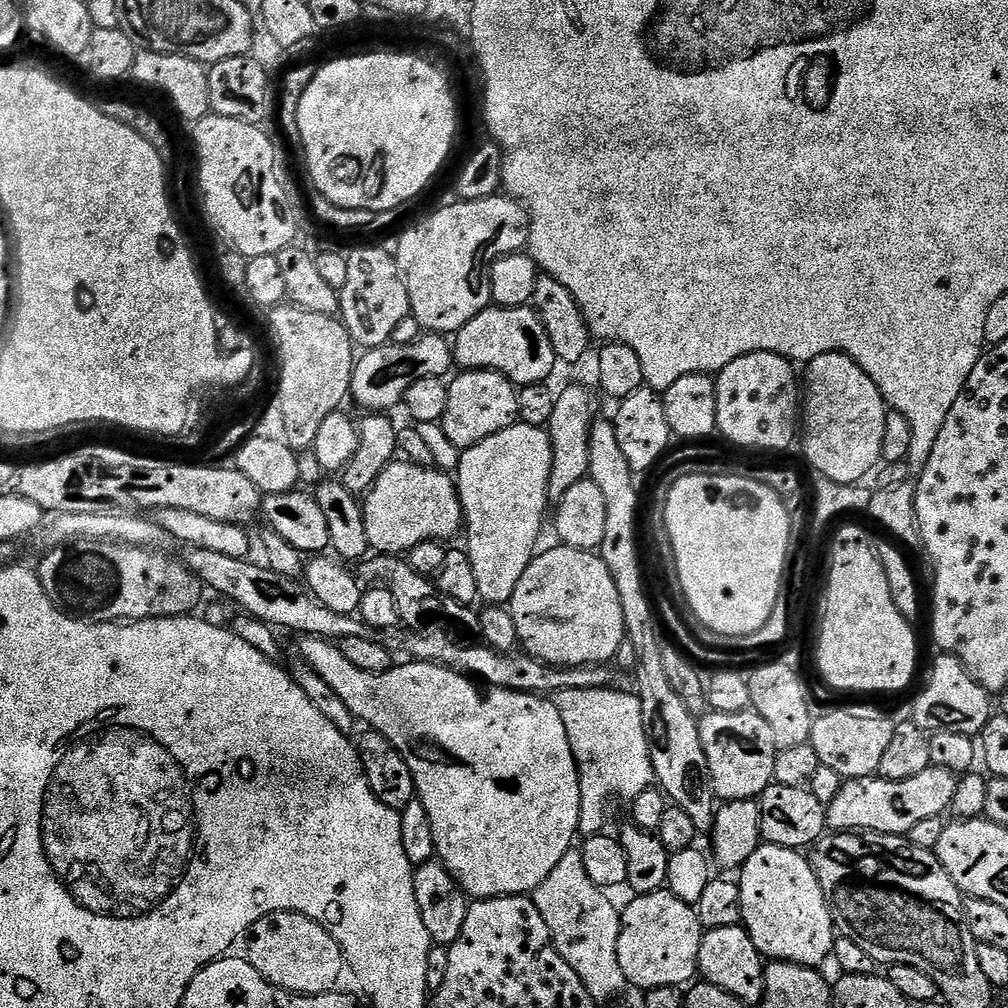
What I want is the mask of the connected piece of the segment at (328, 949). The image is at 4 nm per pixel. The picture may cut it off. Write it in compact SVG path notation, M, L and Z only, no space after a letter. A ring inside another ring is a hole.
M275 912L266 918L258 918L258 922L250 926L247 936L243 937L243 944L243 959L248 960L250 966L254 966L254 970L262 974L262 978L282 990L297 992L299 996L317 996L333 991L339 985L336 983L339 982L344 968L346 969L346 959L335 938L322 925L306 918L301 912Z

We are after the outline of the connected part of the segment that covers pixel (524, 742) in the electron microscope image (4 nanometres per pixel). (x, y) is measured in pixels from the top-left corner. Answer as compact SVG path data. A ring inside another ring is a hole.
M305 636L299 641L303 659L316 671L346 702L346 706L361 725L371 731L382 733L388 741L406 758L406 766L410 766L410 774L414 774L416 794L422 806L426 806L426 814L430 814L430 826L434 826L434 846L436 859L446 866L446 870L458 882L458 886L469 897L477 900L489 900L495 896L523 896L535 892L537 886L546 882L546 874L562 862L567 852L573 851L575 840L580 831L580 775L574 762L574 754L570 750L570 738L566 738L566 726L562 723L562 714L558 714L558 706L550 698L531 692L511 692L509 688L490 688L481 686L475 679L469 678L455 668L447 668L444 664L431 664L425 660L397 663L387 672L367 672L358 670L354 662L344 657L339 643L322 640L319 636Z

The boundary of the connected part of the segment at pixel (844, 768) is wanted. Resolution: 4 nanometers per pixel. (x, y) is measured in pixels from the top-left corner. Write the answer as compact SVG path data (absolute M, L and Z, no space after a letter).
M848 704L833 712L824 712L812 721L808 743L814 746L820 767L835 770L845 780L857 780L877 775L882 766L882 754L894 738L897 721L868 704Z

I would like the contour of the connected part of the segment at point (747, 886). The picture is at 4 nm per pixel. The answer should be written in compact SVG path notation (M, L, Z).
M761 843L739 869L738 883L742 894L742 927L750 934L754 946L758 946L761 956L772 962L784 960L787 964L801 964L815 969L821 967L824 959L832 956L832 948L838 939L836 924L812 869L811 859L803 851Z

